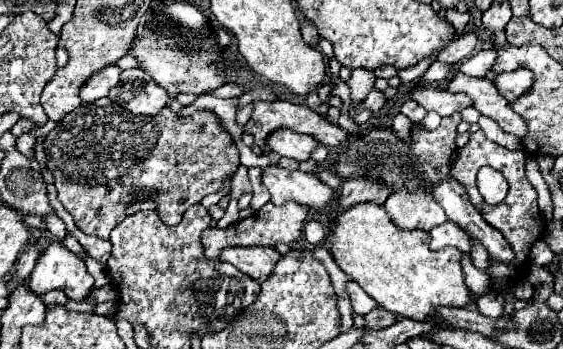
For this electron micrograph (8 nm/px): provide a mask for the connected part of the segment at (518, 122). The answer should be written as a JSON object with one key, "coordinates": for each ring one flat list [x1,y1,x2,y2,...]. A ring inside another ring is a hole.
{"coordinates":[[461,72,449,84,449,92,465,92,473,98,475,108,483,114,493,118,505,132,515,134,519,138,527,136,525,120,511,108,511,104,499,94,495,84,487,78,471,78]]}

